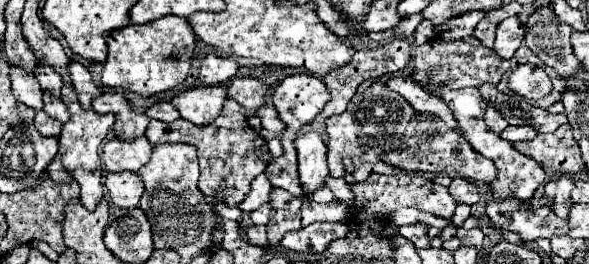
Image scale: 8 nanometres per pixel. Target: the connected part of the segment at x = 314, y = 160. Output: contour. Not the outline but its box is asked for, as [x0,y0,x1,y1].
[296,132,328,198]

